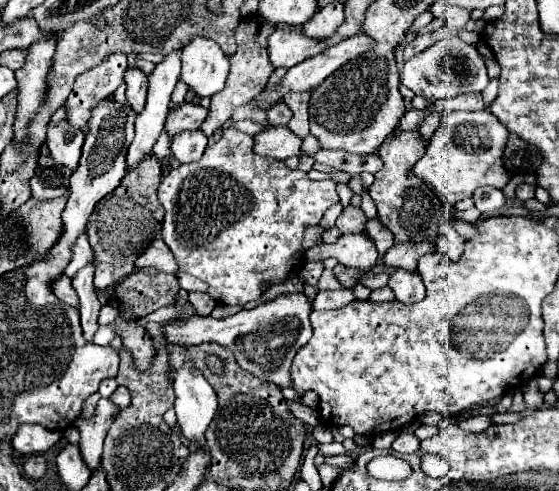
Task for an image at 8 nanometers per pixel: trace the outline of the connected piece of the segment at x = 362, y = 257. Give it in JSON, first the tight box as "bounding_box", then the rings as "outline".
{"bounding_box":[303,232,378,270],"outline":[[[364,232],[342,234],[332,246],[324,246],[324,243],[320,243],[307,250],[303,260],[308,263],[329,257],[338,258],[338,262],[346,268],[370,270],[370,266],[374,266],[378,260],[378,250],[374,246],[374,240],[370,240]]]}

